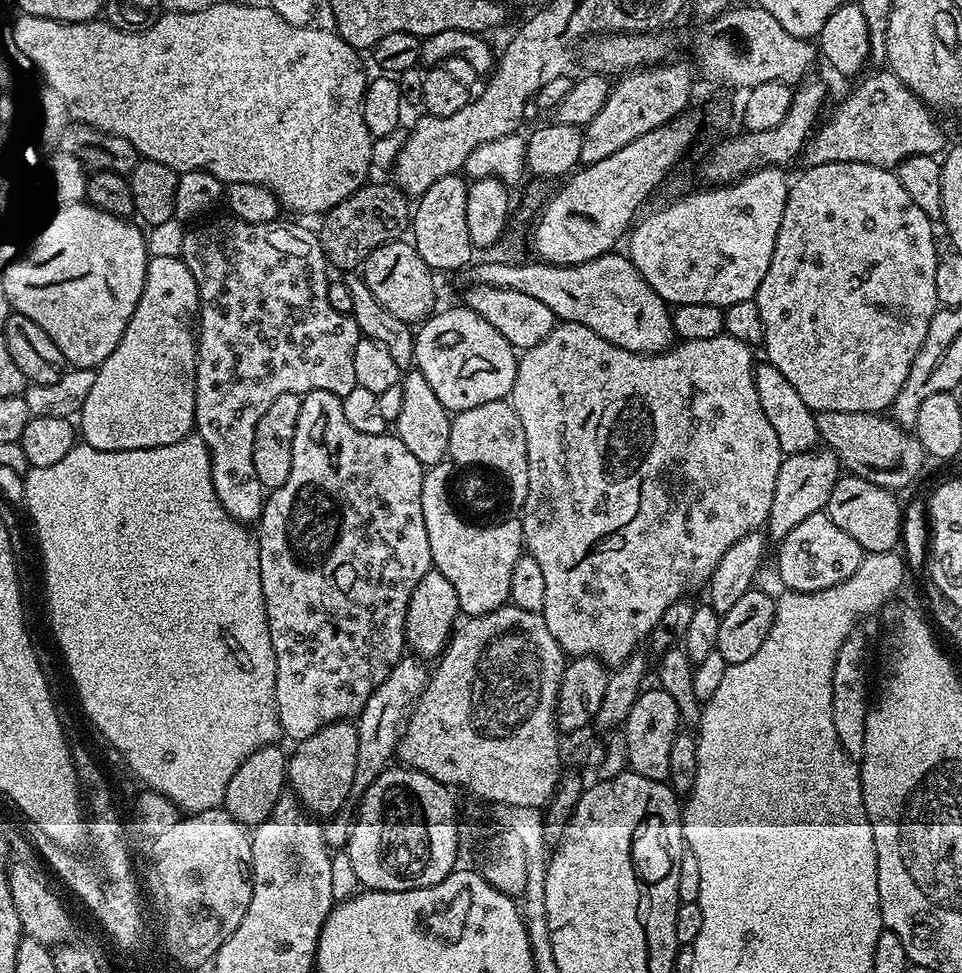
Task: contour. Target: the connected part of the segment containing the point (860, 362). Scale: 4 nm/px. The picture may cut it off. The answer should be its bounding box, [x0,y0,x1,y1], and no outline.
[755,162,941,456]

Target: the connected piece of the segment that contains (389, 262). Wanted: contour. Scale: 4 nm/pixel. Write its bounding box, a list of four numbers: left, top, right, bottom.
[362,239,437,325]

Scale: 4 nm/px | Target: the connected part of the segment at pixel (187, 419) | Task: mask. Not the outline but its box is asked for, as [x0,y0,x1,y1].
[78,257,200,450]

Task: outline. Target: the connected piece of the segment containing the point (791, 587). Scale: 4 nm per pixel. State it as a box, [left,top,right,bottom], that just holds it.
[776,511,865,592]

